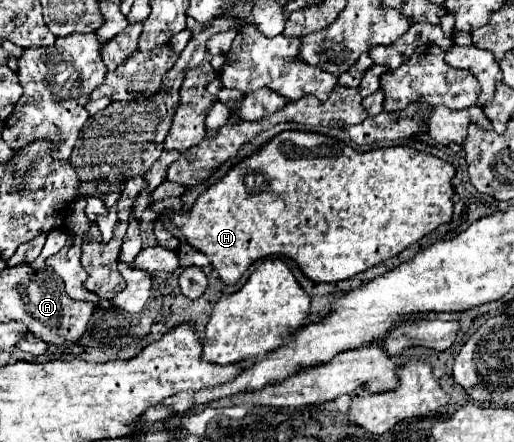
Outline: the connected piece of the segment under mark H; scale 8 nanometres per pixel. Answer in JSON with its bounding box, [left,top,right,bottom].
[170,131,454,285]

